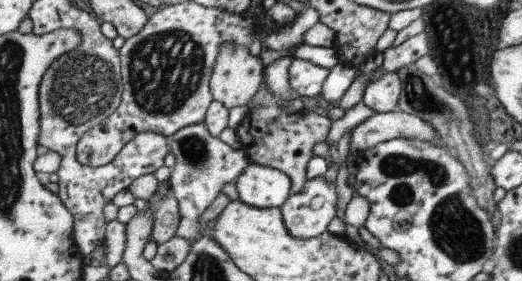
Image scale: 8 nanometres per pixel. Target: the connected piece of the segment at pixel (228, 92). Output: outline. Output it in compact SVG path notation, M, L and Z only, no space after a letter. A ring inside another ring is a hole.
M229 41L222 42L211 67L211 76L209 77L209 91L212 100L219 102L221 106L225 106L227 110L247 106L261 86L261 74L264 74L263 68L264 66L260 64L259 58L252 56L245 47Z

